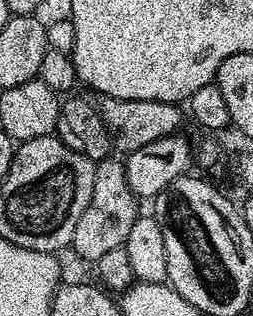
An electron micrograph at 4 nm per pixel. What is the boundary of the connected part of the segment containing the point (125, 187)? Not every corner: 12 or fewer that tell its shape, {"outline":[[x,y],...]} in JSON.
{"outline":[[95,165],[93,197],[71,238],[94,261],[122,247],[141,214],[127,168]]}

